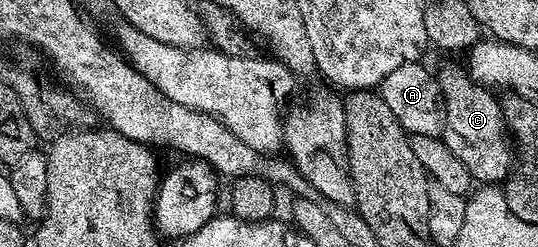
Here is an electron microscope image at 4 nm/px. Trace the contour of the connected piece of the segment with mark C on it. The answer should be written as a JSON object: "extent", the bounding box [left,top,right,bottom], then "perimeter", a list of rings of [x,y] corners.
{"extent":[438,65,514,183],"perimeter":[[[448,65],[438,73],[440,95],[447,132],[453,133],[464,145],[452,145],[454,155],[466,163],[473,182],[500,183],[514,168],[514,153],[510,148],[508,125],[504,122],[504,109],[493,90],[480,85],[463,68]]]}

